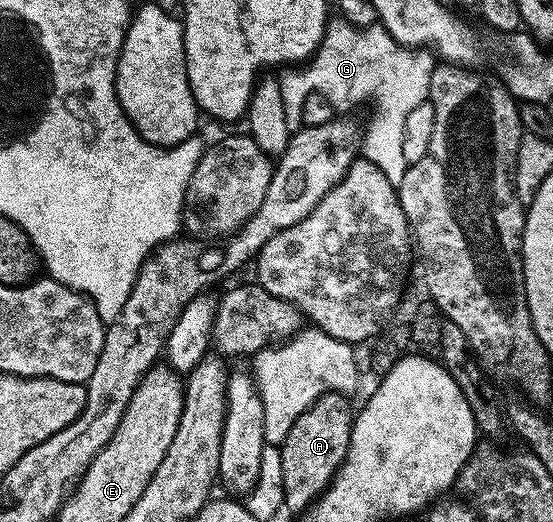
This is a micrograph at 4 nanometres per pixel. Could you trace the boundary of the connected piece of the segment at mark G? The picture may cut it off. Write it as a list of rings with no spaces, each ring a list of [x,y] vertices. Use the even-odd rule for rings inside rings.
[[[342,19],[330,20],[325,30],[323,43],[317,49],[317,54],[314,55],[312,61],[304,67],[297,67],[286,72],[289,74],[280,78],[287,123],[293,131],[300,130],[303,125],[301,120],[305,117],[305,104],[308,101],[310,104],[319,96],[327,99],[337,111],[357,109],[368,101],[374,101],[377,106],[373,109],[373,122],[369,125],[369,133],[367,129],[363,137],[363,157],[375,167],[379,167],[379,171],[383,171],[383,175],[393,185],[400,187],[410,167],[403,156],[403,131],[407,128],[407,115],[411,115],[415,107],[423,107],[423,103],[429,100],[431,75],[434,68],[435,57],[432,52],[406,49],[383,28],[357,29]]]

